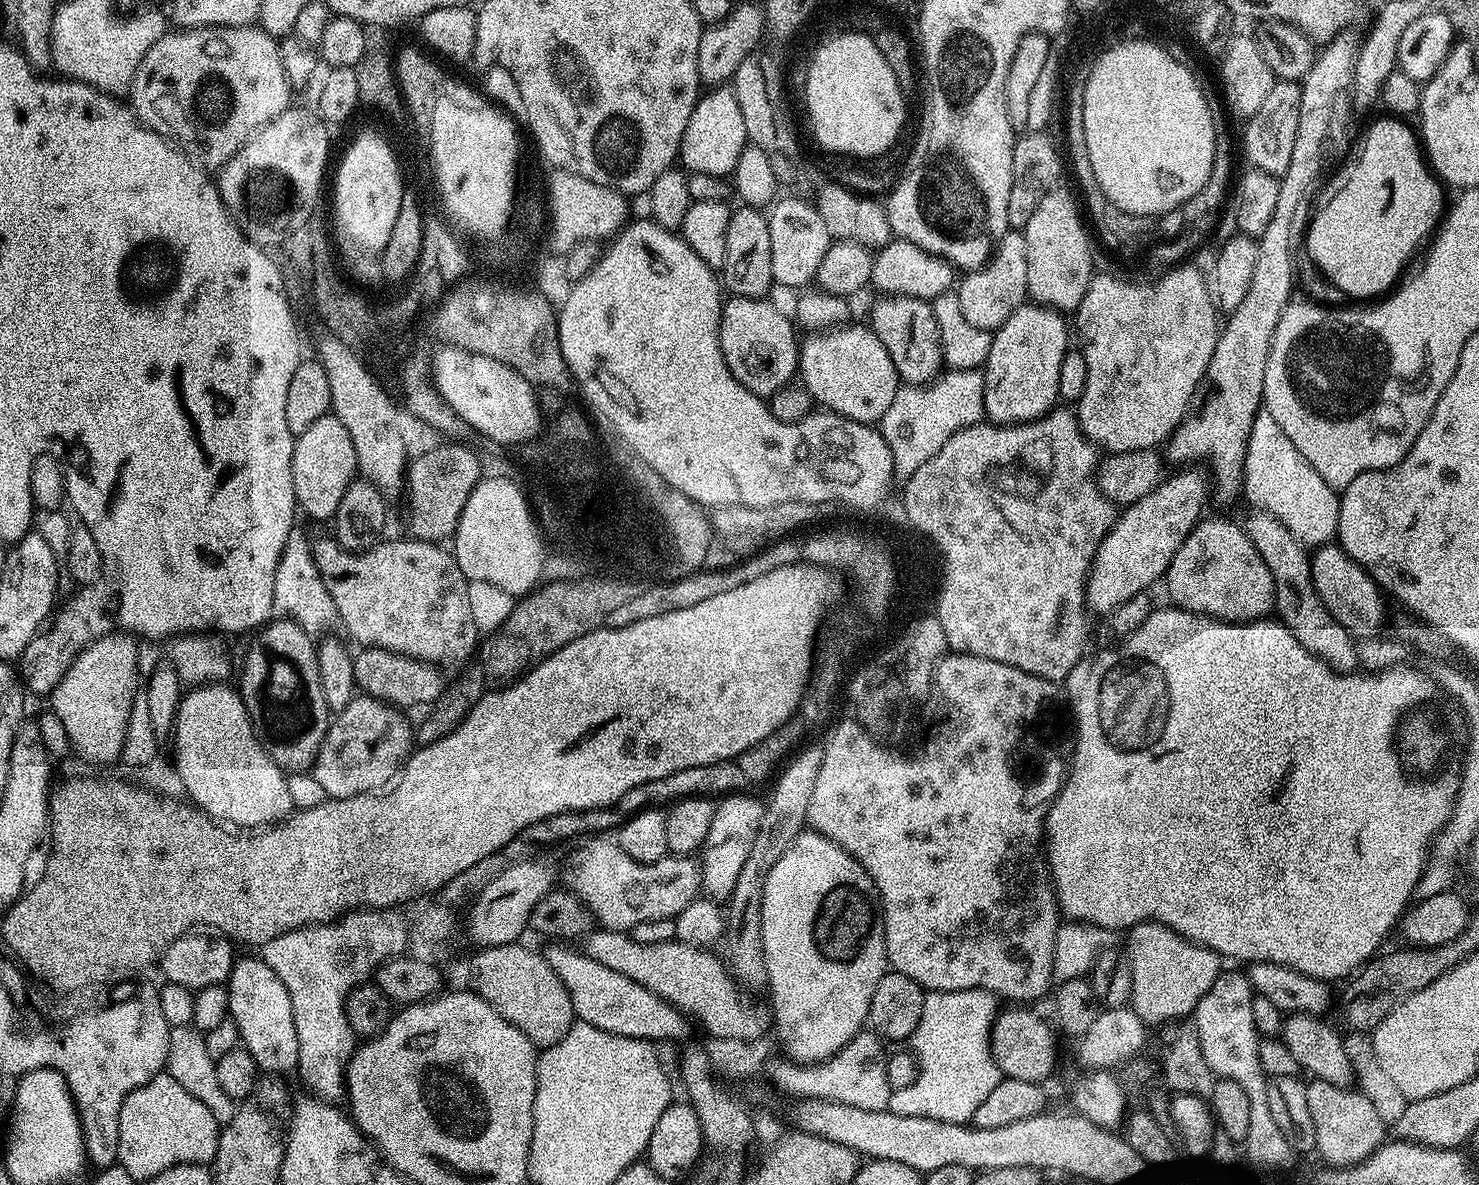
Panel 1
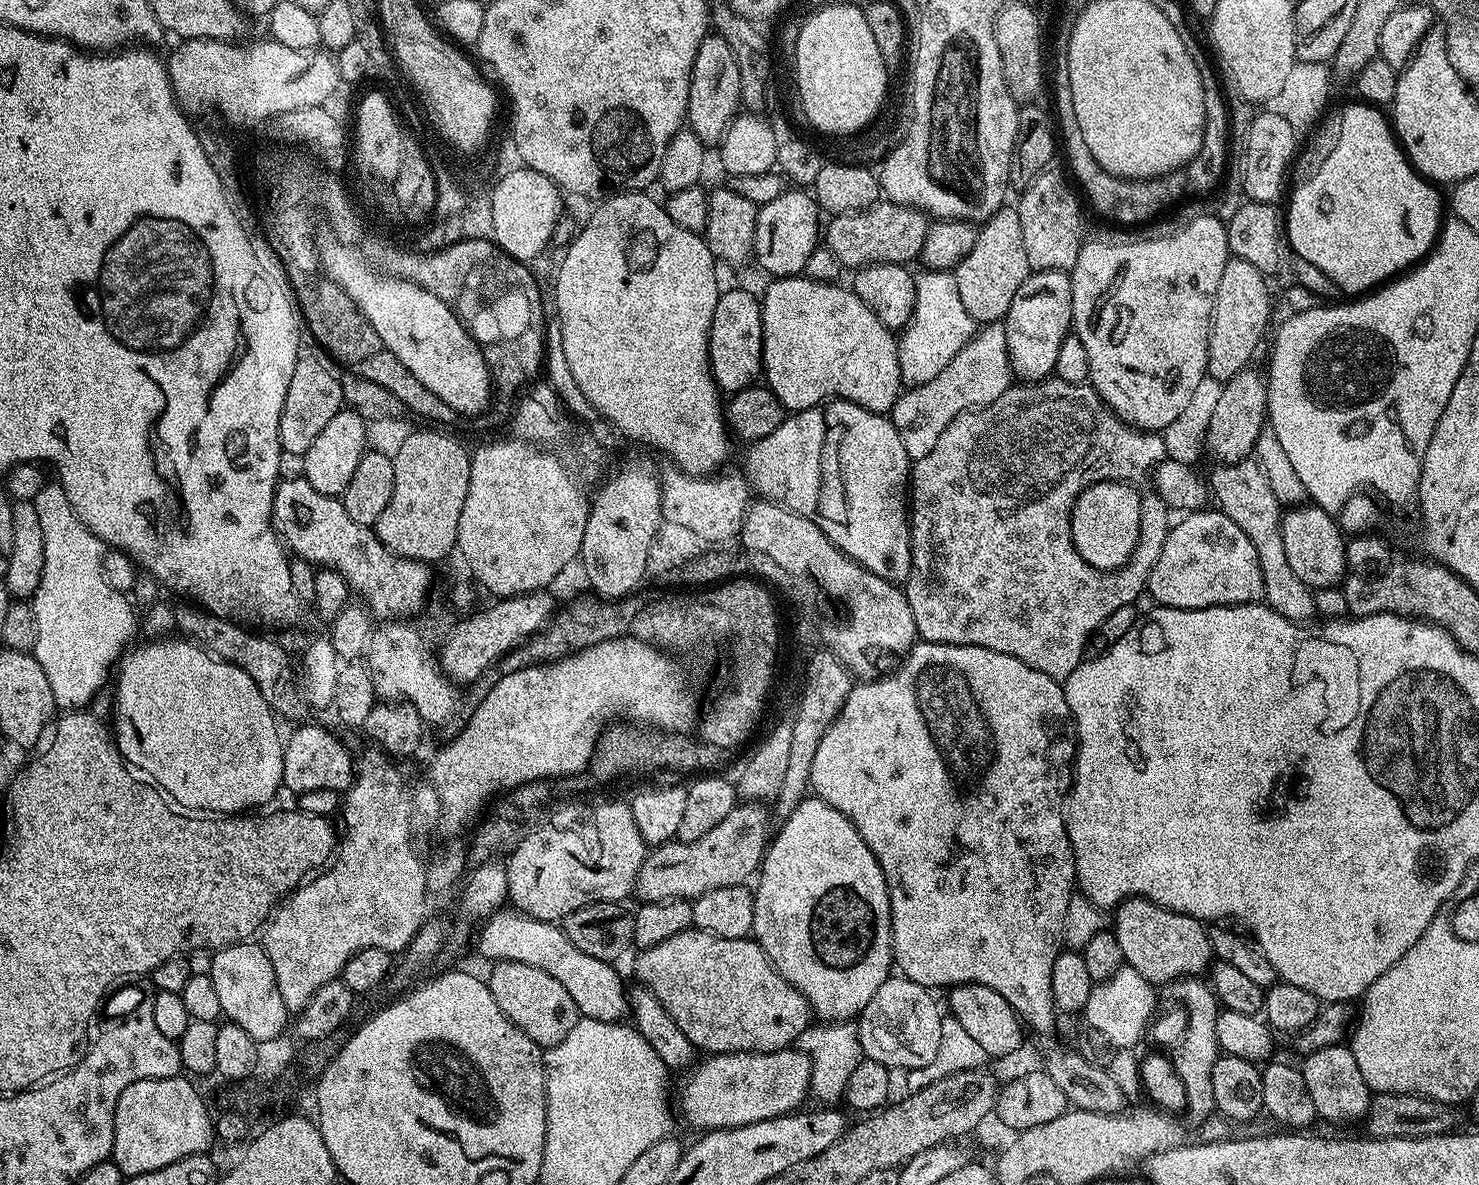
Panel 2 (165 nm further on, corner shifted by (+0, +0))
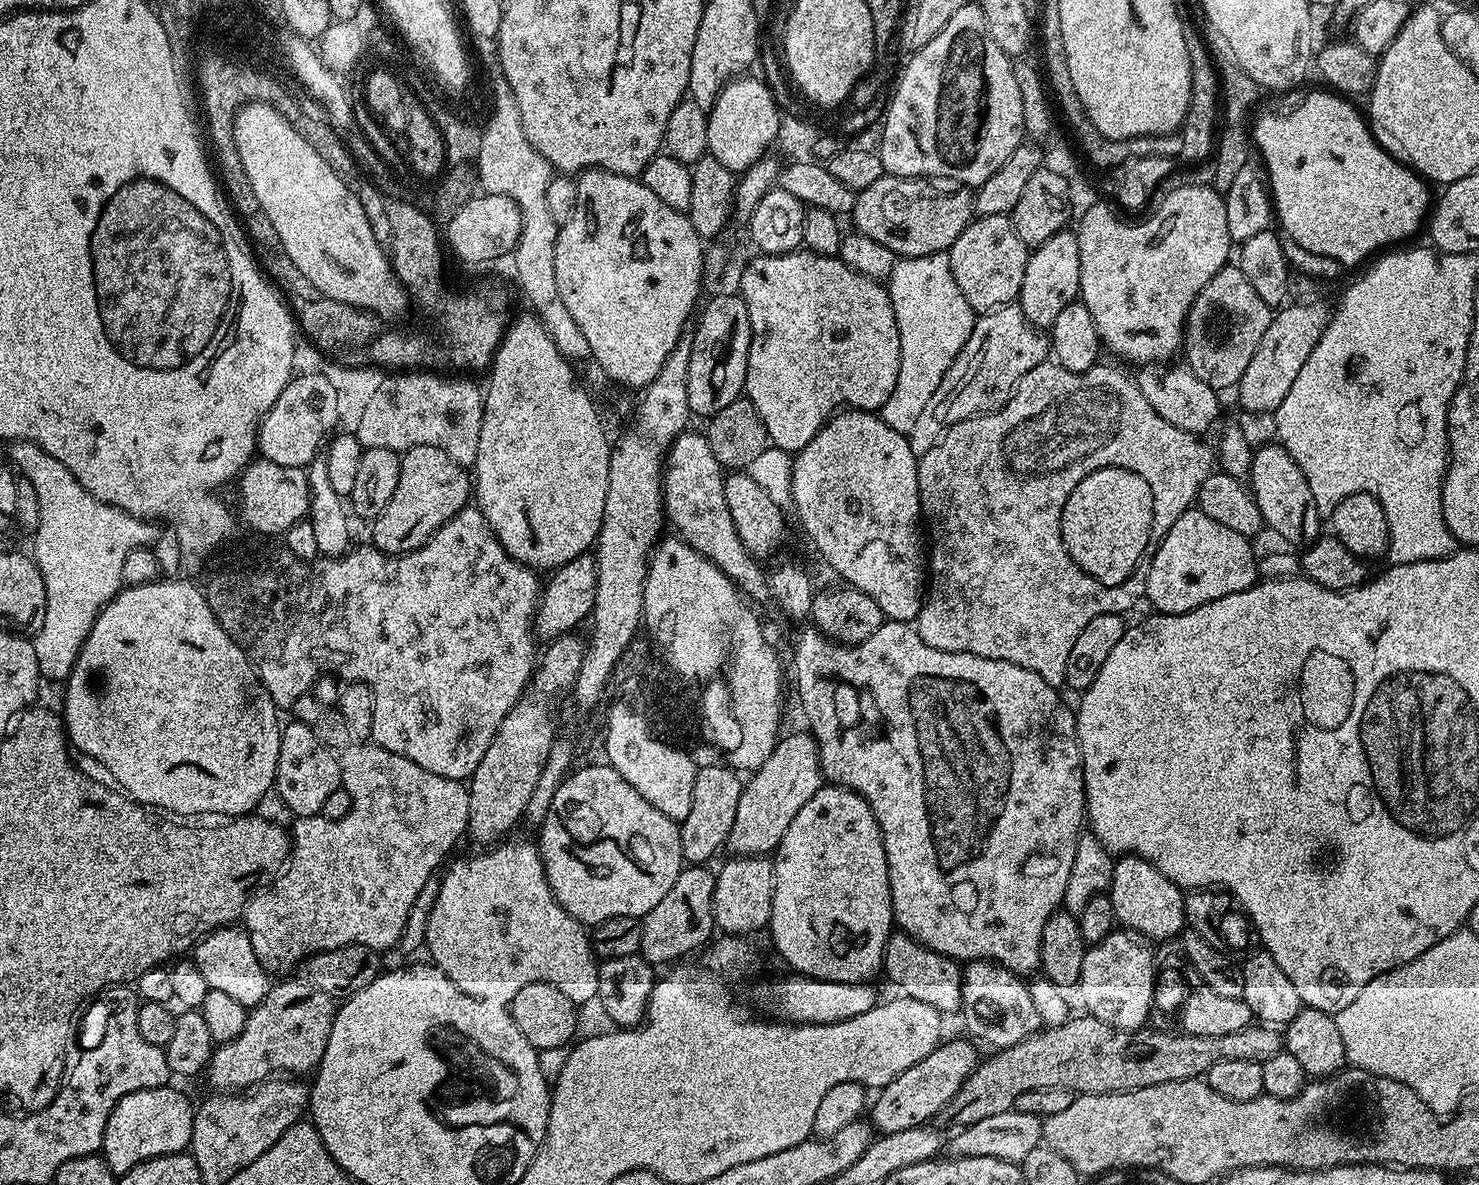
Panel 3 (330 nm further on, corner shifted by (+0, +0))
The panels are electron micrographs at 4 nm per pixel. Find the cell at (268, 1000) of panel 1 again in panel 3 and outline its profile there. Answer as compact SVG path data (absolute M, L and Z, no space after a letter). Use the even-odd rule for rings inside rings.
M221 926L216 931L209 932L195 945L195 952L196 969L202 978L206 978L209 988L224 991L249 1010L264 1001L264 995L270 987L270 973L258 962L258 954L254 954L254 946L250 946L250 938L243 927Z

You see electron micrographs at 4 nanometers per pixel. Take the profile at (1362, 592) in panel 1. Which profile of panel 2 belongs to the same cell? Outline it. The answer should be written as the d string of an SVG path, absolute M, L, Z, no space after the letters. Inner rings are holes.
M1319 506L1302 507L1289 507L1280 521L1282 542L1286 542L1286 559L1294 574L1298 574L1309 588L1335 588L1349 571L1345 533L1333 513Z

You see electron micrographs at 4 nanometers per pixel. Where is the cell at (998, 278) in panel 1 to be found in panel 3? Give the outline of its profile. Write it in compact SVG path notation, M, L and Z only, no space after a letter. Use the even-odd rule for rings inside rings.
M1007 215L976 216L954 238L947 253L950 274L954 274L954 282L958 282L958 290L962 290L962 298L970 302L973 312L993 312L995 308L1019 301L1030 248L1018 238L1016 227Z

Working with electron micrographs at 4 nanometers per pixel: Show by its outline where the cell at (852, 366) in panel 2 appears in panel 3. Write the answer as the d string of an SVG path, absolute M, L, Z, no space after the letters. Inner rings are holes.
M797 250L787 252L781 256L756 254L756 257L745 266L744 273L740 276L738 294L744 300L750 318L750 330L752 331L743 395L754 406L754 410L758 410L758 414L768 431L768 439L775 447L789 454L801 452L808 439L837 410L847 406L848 408L858 408L866 412L876 412L884 405L886 398L890 398L890 393L894 390L894 382L898 382L900 331L894 314L892 298L888 294L887 287L881 281L872 280L866 274L854 270L849 264L842 262L839 256L823 256L817 252Z

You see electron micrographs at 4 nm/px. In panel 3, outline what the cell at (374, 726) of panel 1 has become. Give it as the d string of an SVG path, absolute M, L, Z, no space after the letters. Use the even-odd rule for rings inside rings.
M299 722L285 723L280 734L280 753L278 754L278 766L276 767L275 795L280 795L280 800L293 813L293 817L318 816L326 798L334 794L334 790L341 787L340 764L336 761L331 748L324 747L320 739L312 732L311 726Z

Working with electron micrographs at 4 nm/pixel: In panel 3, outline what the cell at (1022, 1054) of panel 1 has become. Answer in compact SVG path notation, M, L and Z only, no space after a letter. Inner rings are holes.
M896 930L889 936L884 951L882 972L904 991L901 993L909 1000L926 1002L926 1006L930 1006L941 1014L961 1011L961 965L957 961L951 960L949 956L943 956L930 950L925 944L916 943L916 940L912 936L906 935L905 932Z

